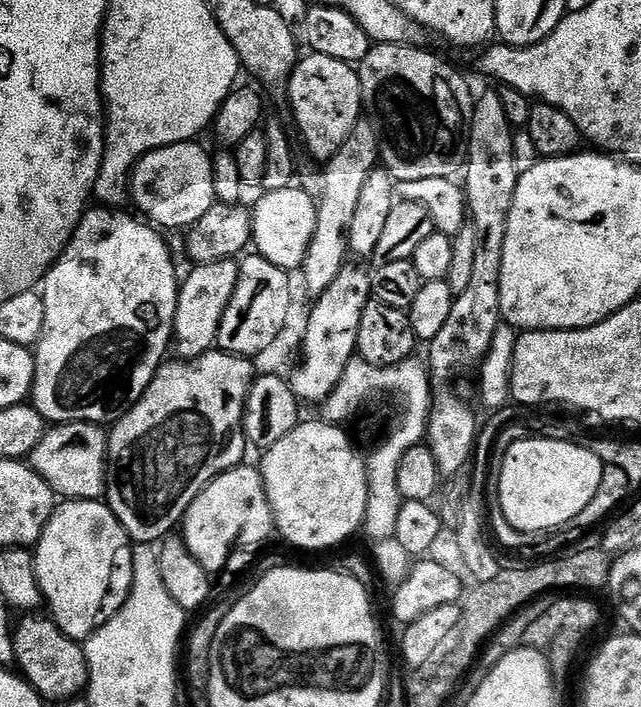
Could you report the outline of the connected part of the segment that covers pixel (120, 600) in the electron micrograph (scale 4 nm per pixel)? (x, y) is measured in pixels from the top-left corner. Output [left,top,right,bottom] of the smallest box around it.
[34,500,134,641]

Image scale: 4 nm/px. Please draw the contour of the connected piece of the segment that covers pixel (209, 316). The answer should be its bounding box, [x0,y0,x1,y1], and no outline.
[174,259,240,360]

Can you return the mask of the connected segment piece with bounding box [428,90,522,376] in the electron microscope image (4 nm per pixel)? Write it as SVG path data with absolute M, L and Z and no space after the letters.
M499 91L484 92L475 97L472 105L472 126L469 130L468 154L466 171L462 176L462 186L466 191L466 212L470 217L470 227L476 232L474 242L474 274L472 275L472 287L468 288L460 296L455 297L450 318L446 318L446 326L438 333L438 338L430 341L432 348L428 352L428 360L432 368L440 376L448 376L452 367L468 368L472 363L483 361L488 355L488 348L496 329L502 323L500 315L500 271L502 270L502 250L506 238L506 222L510 214L510 206L514 202L514 190L520 181L521 165L516 162L514 154L513 121L508 120L506 110L503 109L503 98Z

